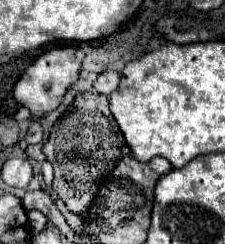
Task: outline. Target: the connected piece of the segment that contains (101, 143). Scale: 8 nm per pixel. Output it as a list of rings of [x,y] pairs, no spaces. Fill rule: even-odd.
[[[93,91],[75,95],[75,101],[51,127],[49,139],[43,145],[43,153],[55,171],[53,191],[69,207],[69,211],[79,217],[87,215],[91,201],[95,199],[105,179],[111,177],[111,169],[117,165],[119,157],[131,155],[125,137],[109,111],[107,95]]]

